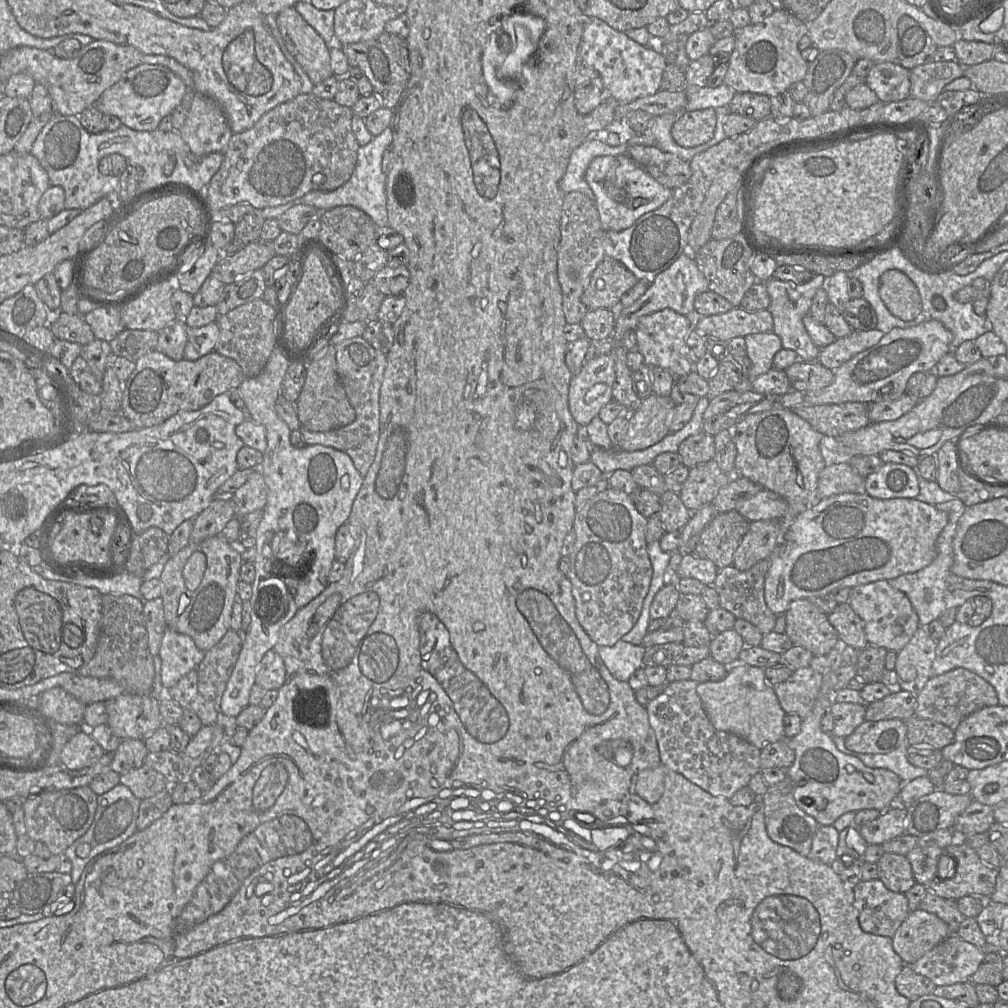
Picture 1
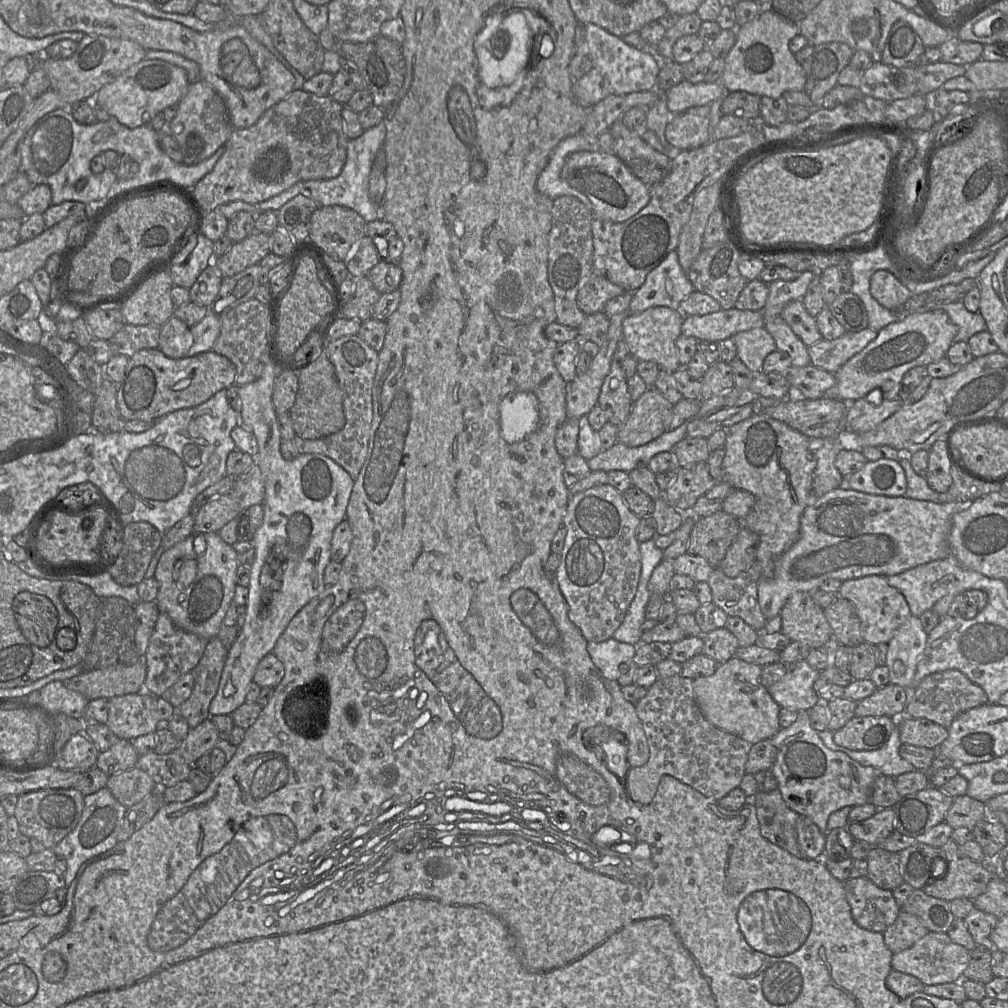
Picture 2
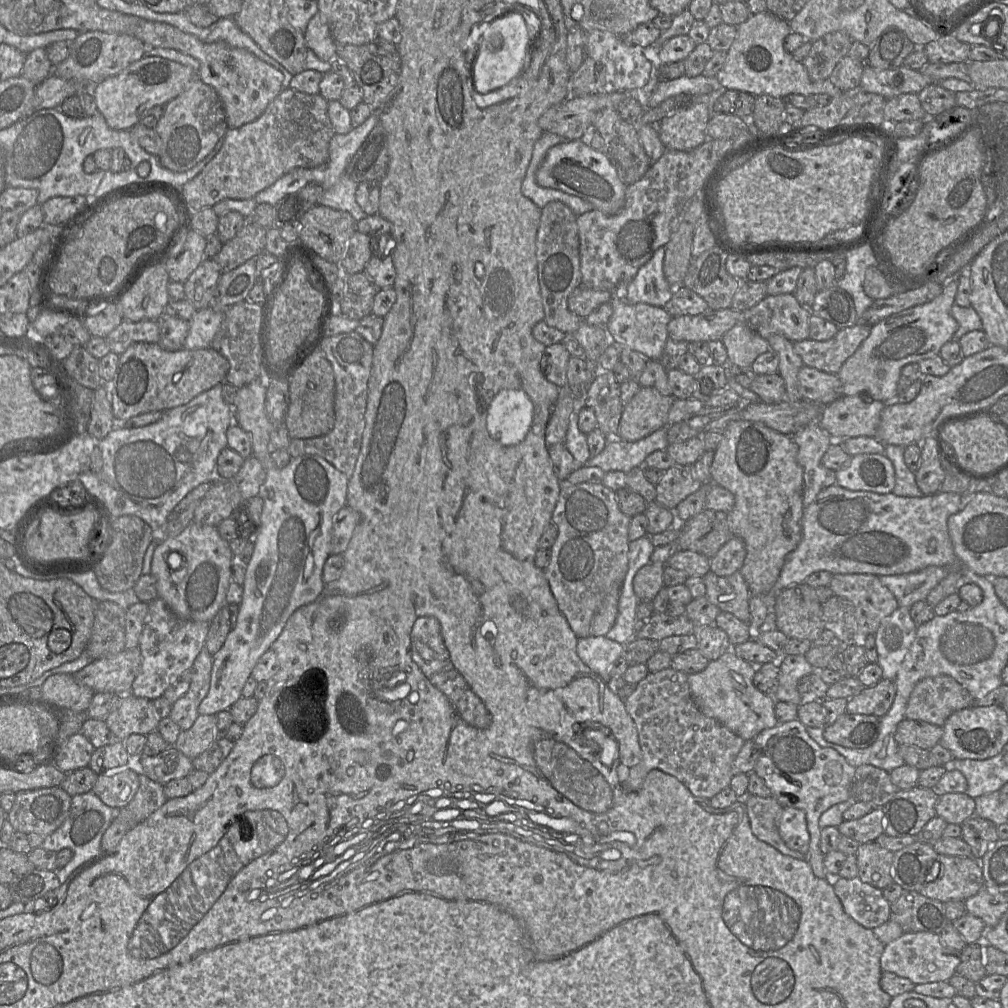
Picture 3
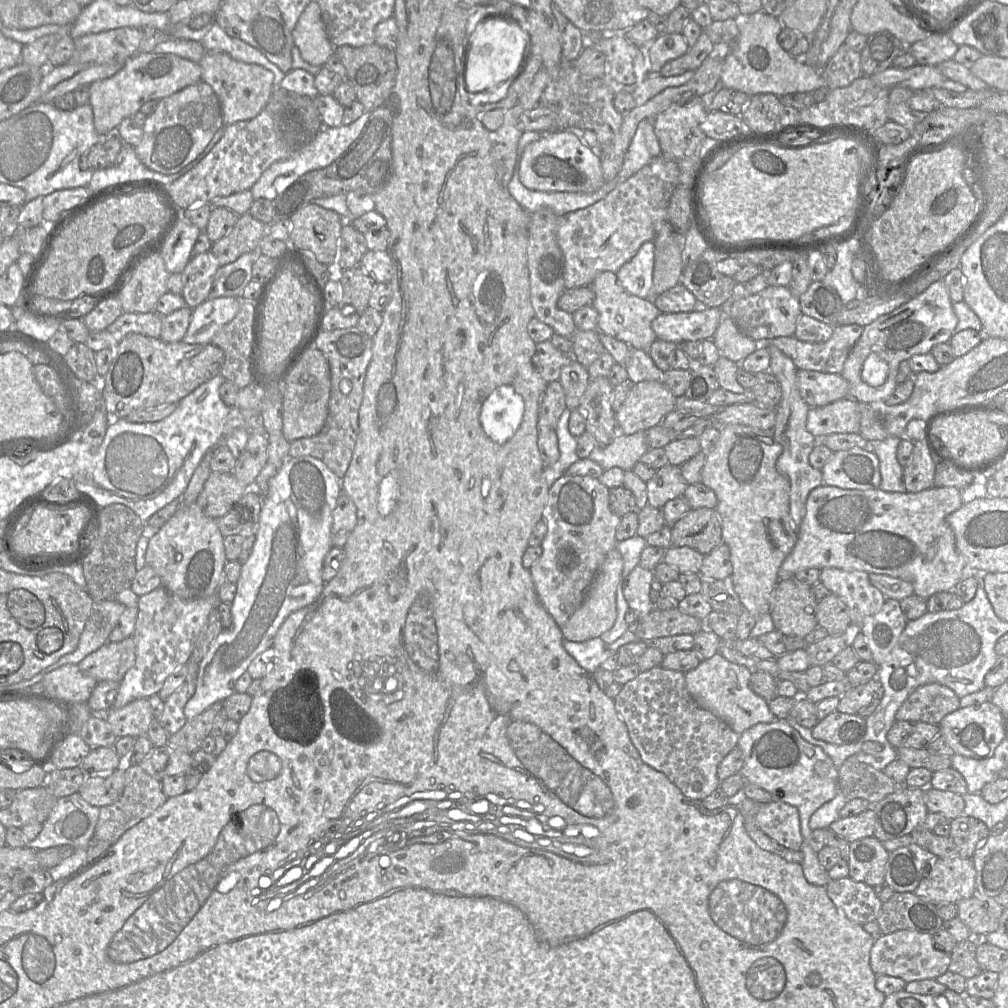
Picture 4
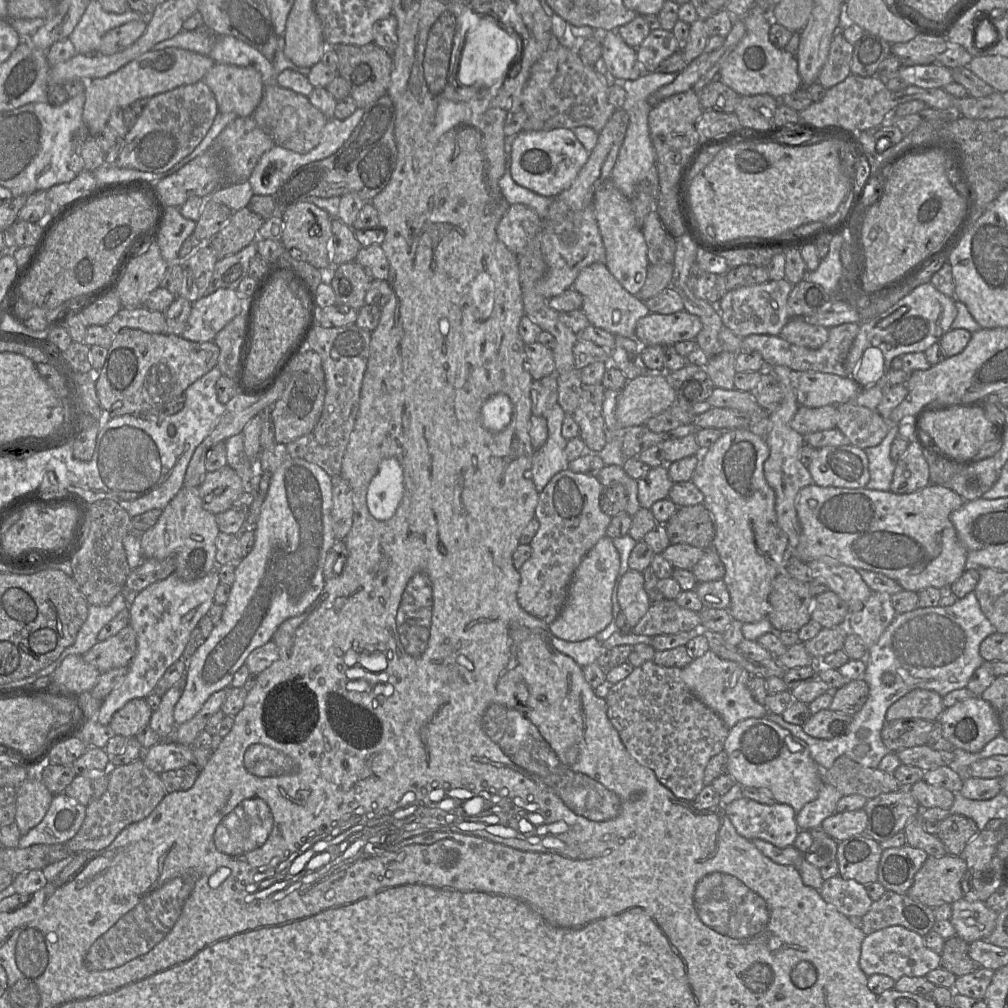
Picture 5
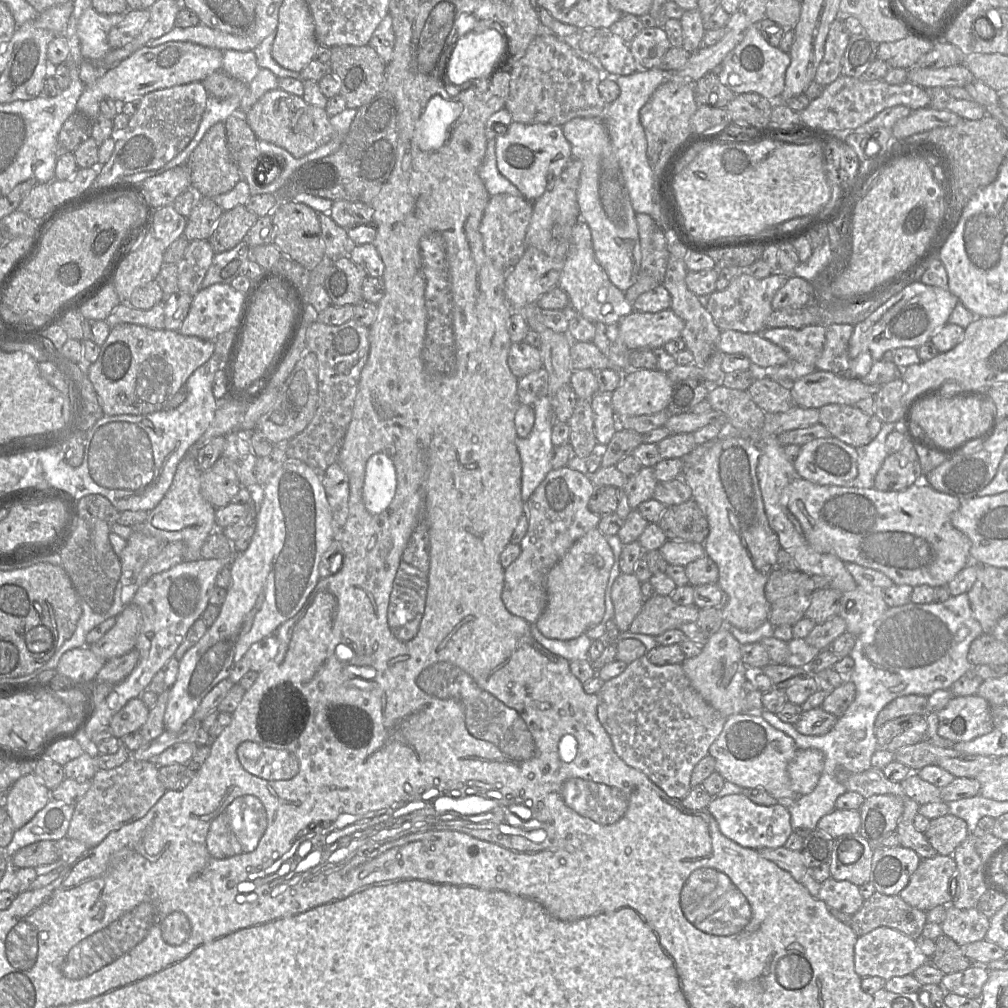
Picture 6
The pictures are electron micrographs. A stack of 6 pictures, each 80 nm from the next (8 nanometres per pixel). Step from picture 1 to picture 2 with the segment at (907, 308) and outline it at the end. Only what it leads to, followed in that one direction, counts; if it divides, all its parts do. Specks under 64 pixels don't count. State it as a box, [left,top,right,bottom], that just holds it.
[870,270,911,312]

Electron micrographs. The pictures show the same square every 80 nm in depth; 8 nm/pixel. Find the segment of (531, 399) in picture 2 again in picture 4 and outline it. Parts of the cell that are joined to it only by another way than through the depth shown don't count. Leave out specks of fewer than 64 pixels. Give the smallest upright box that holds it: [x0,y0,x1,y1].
[481,386,524,444]

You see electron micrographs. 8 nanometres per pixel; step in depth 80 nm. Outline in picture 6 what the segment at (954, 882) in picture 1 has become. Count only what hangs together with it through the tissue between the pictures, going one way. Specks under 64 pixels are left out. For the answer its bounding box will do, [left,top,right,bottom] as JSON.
[898,854,957,911]

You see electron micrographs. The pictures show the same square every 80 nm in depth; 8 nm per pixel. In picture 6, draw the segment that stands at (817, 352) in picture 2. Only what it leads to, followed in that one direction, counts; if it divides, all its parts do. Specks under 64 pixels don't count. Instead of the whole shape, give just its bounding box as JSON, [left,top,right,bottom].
[717,324,854,377]

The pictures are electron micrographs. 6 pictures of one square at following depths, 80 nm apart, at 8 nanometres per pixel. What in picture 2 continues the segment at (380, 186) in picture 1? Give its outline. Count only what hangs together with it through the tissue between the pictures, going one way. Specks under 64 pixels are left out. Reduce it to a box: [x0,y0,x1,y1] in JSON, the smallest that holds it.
[257,122,386,223]

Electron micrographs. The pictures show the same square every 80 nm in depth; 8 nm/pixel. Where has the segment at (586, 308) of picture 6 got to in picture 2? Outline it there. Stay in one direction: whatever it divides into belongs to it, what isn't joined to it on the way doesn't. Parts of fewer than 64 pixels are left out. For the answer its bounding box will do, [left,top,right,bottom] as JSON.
[622,306,684,373]

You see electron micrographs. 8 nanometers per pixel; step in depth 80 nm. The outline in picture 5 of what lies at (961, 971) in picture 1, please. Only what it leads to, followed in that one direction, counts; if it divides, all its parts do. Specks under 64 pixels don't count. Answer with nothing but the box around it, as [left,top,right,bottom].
[859,926,941,981]

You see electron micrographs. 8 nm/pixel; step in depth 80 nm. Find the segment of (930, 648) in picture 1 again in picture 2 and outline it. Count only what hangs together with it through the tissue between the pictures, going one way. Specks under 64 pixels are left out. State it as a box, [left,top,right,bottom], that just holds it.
[886,615,928,688]

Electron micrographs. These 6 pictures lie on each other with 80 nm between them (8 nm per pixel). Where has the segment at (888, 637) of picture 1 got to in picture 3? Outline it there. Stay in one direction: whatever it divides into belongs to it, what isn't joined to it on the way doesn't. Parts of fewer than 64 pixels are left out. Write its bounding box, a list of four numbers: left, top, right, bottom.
[828,574,899,641]

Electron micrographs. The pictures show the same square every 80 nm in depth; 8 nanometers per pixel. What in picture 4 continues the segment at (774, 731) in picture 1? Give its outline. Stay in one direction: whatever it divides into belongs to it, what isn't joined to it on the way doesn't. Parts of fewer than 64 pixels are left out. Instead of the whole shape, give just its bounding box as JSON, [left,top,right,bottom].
[685,654,776,734]

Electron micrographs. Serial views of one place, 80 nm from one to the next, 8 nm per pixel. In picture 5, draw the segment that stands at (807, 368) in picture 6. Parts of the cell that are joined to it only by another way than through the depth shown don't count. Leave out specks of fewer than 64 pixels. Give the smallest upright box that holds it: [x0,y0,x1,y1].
[778,318,829,349]

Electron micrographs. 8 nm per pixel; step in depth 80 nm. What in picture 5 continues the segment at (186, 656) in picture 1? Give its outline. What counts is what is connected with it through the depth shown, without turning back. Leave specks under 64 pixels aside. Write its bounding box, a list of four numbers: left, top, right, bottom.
[95,571,219,725]

